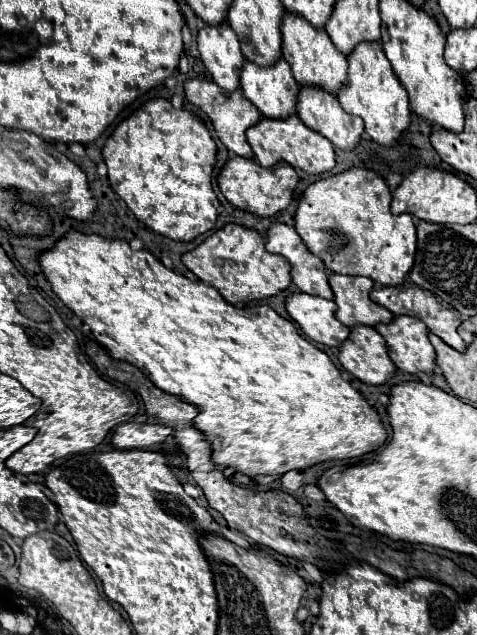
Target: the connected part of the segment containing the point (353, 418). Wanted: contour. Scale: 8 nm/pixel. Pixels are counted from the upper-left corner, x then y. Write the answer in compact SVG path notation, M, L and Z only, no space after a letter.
M67 232L53 250L43 252L41 254L41 268L53 288L53 292L63 300L63 304L67 308L71 308L93 332L95 340L109 352L111 358L115 360L123 360L127 364L133 364L135 368L139 368L159 390L173 394L177 398L181 398L187 404L197 406L199 414L193 420L193 426L199 428L205 434L205 440L211 444L211 460L217 466L231 466L235 468L235 472L241 472L249 478L257 478L261 474L265 476L283 476L289 470L307 470L319 462L329 462L329 460L347 460L347 458L361 458L363 454L369 452L377 452L385 440L387 440L387 432L379 420L379 414L365 402L365 398L347 382L341 378L339 368L331 362L331 358L323 352L317 350L309 340L305 340L297 328L293 326L293 322L281 318L273 308L269 308L267 304L261 306L231 306L229 302L225 302L221 298L221 294L203 284L203 282L191 282L189 278L175 274L173 270L165 268L161 262L157 262L153 258L153 254L149 254L147 250L131 250L127 242L123 240L107 240L101 238L97 234L81 234L81 232Z

